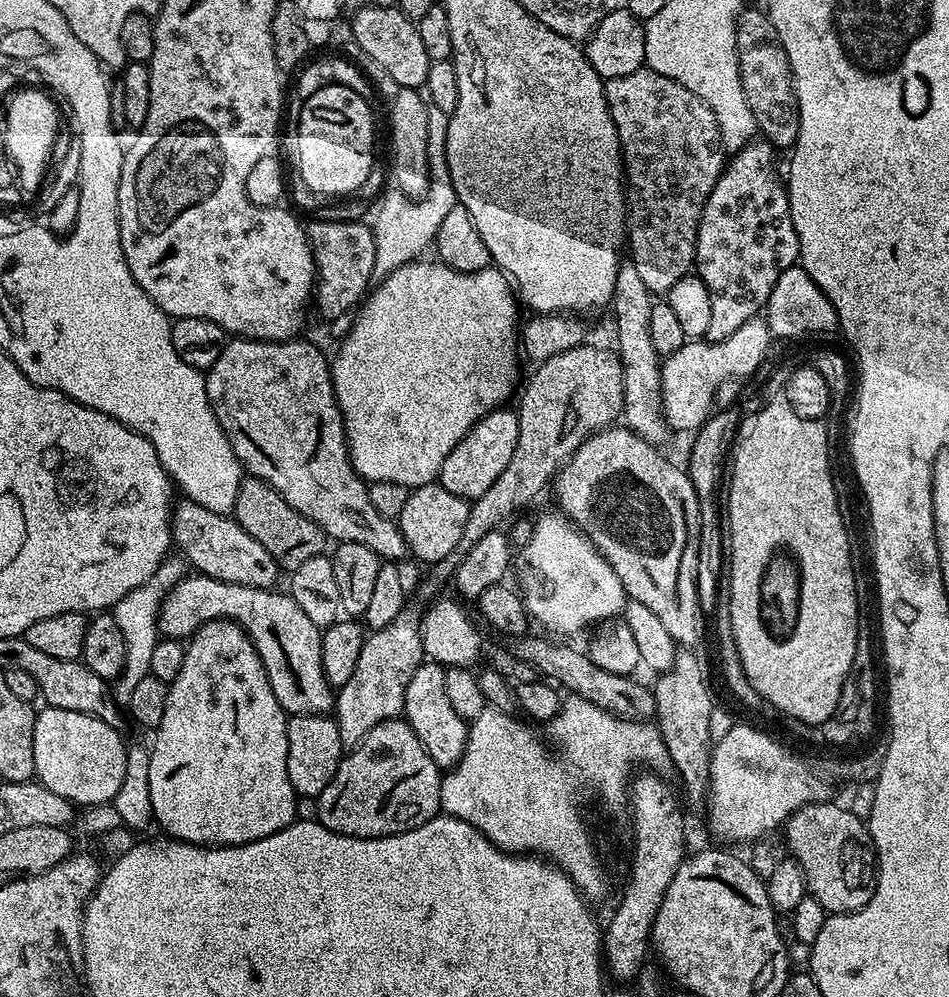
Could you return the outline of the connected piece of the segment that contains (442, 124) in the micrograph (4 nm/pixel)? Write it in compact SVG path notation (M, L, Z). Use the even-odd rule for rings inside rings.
M428 107L428 144L430 184L425 195L419 200L413 200L404 193L391 190L382 200L372 229L375 234L375 268L374 278L381 280L390 275L398 266L408 264L421 257L427 247L433 245L438 227L453 206L458 202L454 194L453 184L448 176L446 162L446 131L449 130L449 113L437 107Z

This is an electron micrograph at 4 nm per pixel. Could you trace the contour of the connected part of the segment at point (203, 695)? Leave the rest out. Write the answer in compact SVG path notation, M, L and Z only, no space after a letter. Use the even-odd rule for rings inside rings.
M231 618L212 620L203 624L197 632L192 633L184 649L182 670L178 670L178 678L168 685L166 694L166 711L162 713L162 722L154 730L156 741L150 744L150 806L153 821L160 823L161 833L173 840L185 840L187 844L201 846L227 846L229 844L249 844L255 840L266 838L296 820L296 791L290 786L290 774L286 774L286 730L288 716L284 708L274 698L274 690L270 690L270 678L262 666L262 658L252 645L252 638L237 621Z

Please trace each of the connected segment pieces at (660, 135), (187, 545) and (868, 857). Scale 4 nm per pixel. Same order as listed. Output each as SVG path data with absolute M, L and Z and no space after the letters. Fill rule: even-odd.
M647 66L634 70L634 74L626 74L626 78L604 81L604 93L610 118L614 118L620 139L620 155L624 157L628 201L626 248L634 266L638 266L638 275L646 290L653 294L667 294L674 282L693 271L702 210L710 198L710 190L714 190L726 167L718 122L714 118L714 110L710 110L698 94L690 94L686 86Z
M187 498L177 499L172 509L172 542L177 549L180 547L179 555L189 565L192 563L201 576L247 588L272 590L277 587L276 579L282 575L280 565L270 558L270 553L256 539L250 538L231 515L211 512Z
M817 802L802 806L783 825L782 835L791 859L804 872L804 880L808 883L807 895L813 896L824 907L825 913L856 912L870 902L876 889L876 849L872 847L867 823L861 817L859 820L850 809L839 808L832 803Z

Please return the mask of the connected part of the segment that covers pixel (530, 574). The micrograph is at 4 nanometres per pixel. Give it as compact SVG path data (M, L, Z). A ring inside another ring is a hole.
M559 511L548 512L532 528L524 553L519 553L520 584L524 609L549 633L580 632L623 613L624 587L610 562Z

